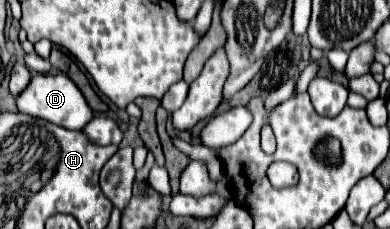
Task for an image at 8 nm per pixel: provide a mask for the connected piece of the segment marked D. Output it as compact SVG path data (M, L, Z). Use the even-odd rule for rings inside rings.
M32 74L30 84L16 96L16 106L22 114L48 120L68 130L82 130L92 118L92 110L86 104L82 92L66 74Z

